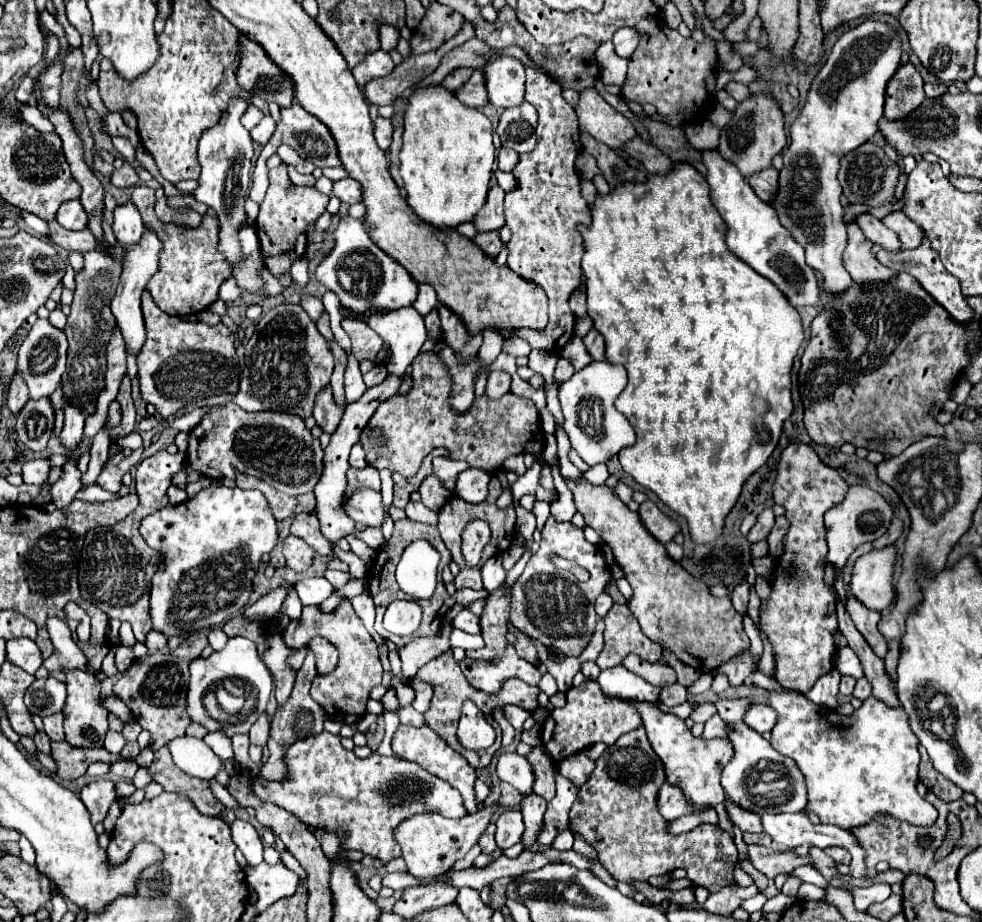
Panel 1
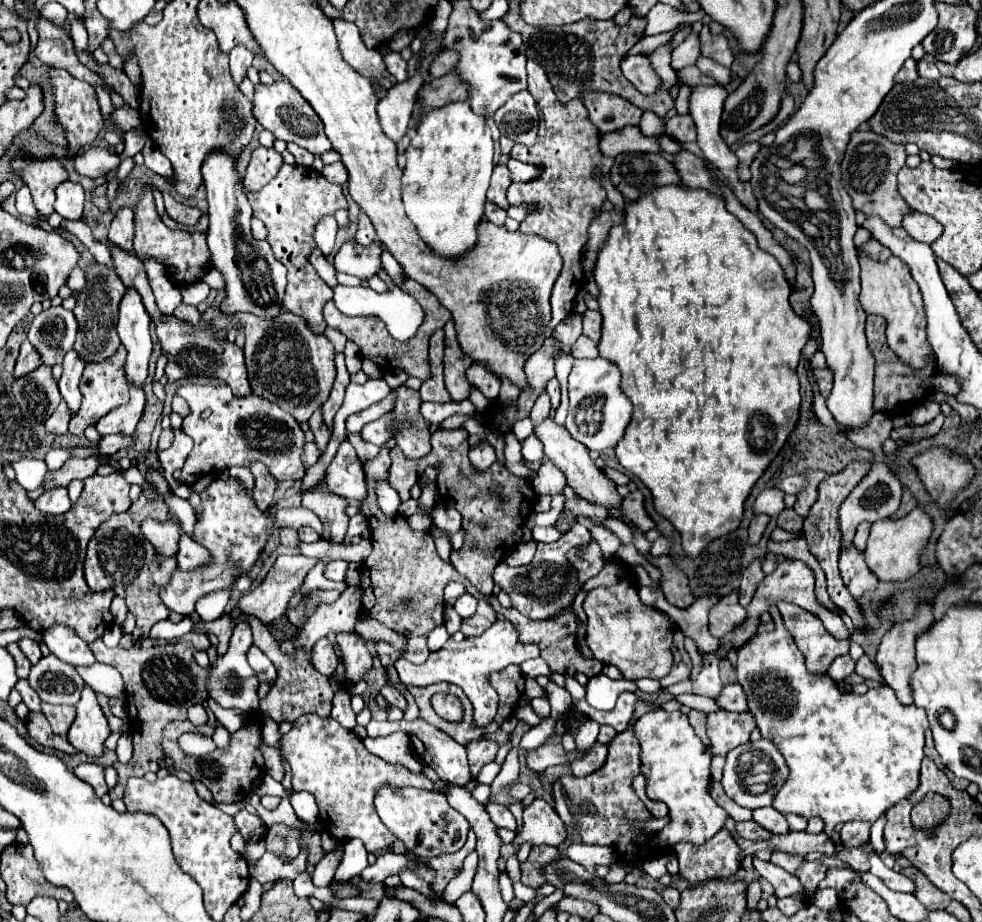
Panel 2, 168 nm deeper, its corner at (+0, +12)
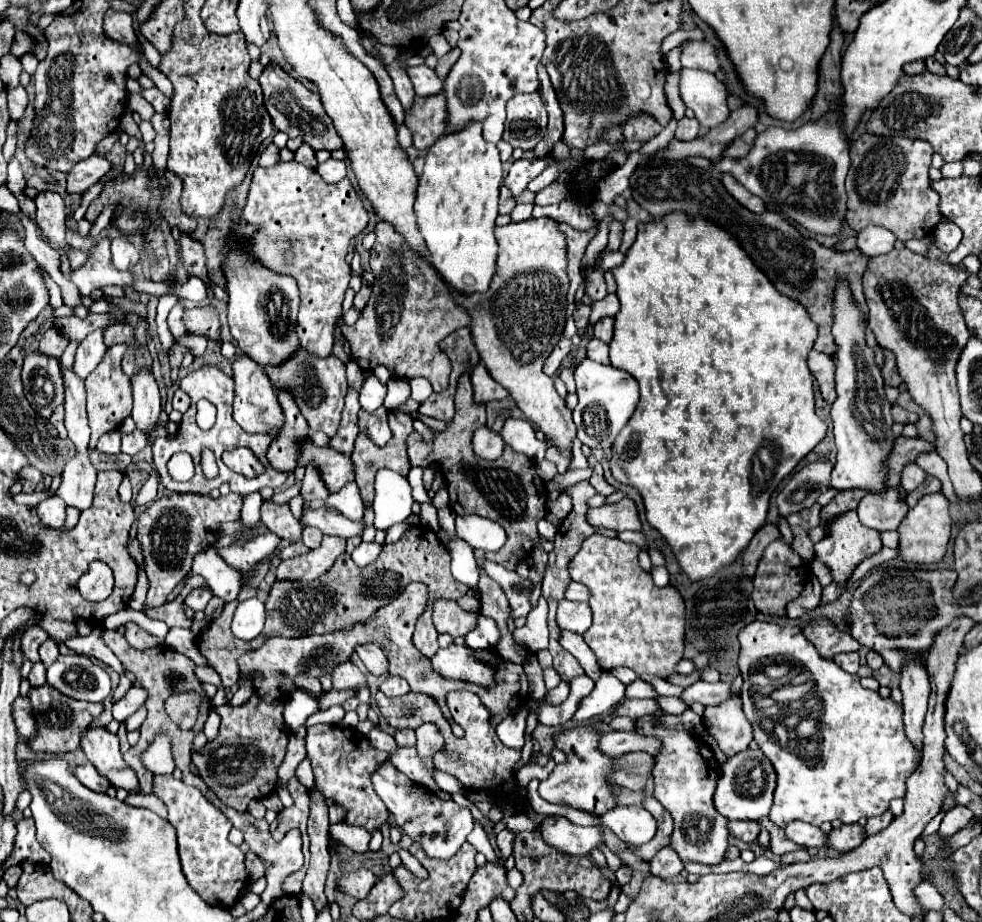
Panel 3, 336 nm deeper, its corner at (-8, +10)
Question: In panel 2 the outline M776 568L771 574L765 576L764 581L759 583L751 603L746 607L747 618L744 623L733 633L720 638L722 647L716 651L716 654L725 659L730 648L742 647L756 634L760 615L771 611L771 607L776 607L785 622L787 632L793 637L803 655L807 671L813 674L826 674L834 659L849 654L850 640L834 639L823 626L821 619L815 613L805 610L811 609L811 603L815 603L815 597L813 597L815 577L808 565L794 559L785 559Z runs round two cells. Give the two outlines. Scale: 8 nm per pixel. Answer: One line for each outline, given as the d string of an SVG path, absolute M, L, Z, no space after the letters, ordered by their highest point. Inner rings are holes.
M785 559L776 568L771 574L765 576L764 581L759 583L751 603L746 607L747 618L745 618L744 623L733 633L727 634L725 638L720 638L722 647L716 651L716 654L722 659L725 659L730 648L742 647L756 634L760 615L766 611L771 611L771 607L775 607L776 602L787 601L791 604L797 604L802 607L802 610L811 609L811 603L815 603L815 597L813 597L815 577L808 565L794 559Z
M787 601L776 602L775 607L801 651L809 673L826 674L834 659L849 654L850 640L834 639L815 613Z

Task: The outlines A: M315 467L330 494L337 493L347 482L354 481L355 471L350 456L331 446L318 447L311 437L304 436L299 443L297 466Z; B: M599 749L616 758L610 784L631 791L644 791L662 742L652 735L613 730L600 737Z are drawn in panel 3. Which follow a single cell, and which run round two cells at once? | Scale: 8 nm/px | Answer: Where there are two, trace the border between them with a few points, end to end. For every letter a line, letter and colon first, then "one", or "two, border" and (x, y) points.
A: one
B: two, border (615, 757), (626, 752), (643, 751), (653, 758)

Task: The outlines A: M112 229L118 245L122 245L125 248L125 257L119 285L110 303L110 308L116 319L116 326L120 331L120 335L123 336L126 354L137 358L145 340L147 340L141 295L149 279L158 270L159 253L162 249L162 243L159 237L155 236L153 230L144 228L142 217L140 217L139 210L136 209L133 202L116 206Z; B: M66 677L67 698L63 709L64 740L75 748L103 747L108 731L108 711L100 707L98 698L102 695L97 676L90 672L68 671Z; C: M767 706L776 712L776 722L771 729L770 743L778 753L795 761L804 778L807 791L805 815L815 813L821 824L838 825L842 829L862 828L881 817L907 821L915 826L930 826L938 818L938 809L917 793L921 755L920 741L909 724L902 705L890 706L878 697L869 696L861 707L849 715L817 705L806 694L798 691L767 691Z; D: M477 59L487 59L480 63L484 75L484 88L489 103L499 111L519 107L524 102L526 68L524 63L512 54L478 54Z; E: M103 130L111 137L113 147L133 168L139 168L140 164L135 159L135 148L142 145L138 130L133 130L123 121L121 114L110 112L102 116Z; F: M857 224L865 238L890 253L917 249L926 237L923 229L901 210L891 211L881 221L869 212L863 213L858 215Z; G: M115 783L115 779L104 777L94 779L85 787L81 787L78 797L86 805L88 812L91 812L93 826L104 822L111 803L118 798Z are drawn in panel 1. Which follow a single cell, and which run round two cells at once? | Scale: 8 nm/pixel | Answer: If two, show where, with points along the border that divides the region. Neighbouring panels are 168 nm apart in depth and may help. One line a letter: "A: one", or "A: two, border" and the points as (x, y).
A: two, border (144, 228), (137, 243), (124, 247)
B: one
C: one
D: one
E: two, border (110, 136), (126, 136), (136, 147)
F: two, border (881, 221), (896, 234), (902, 249)
G: one

